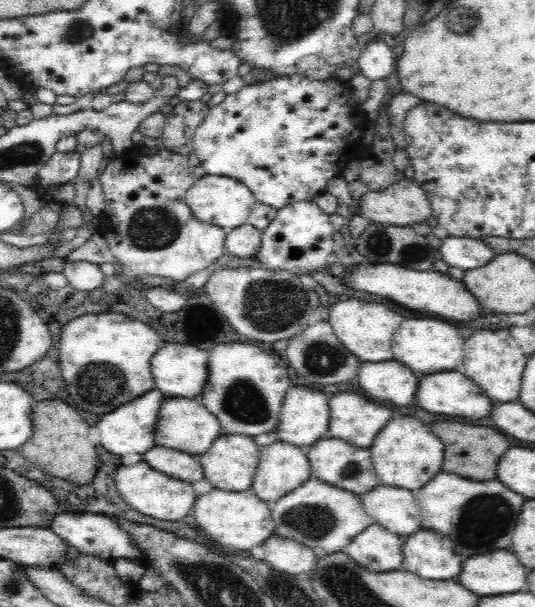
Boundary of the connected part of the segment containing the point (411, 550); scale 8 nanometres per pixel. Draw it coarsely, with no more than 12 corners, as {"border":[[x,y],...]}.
{"border":[[420,528],[403,538],[402,568],[456,578],[452,539]]}

